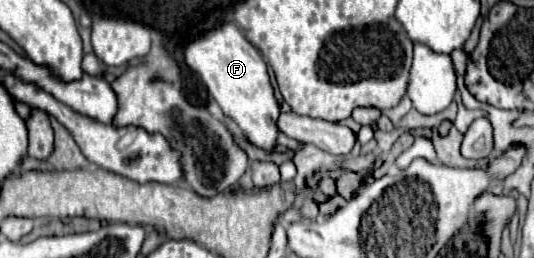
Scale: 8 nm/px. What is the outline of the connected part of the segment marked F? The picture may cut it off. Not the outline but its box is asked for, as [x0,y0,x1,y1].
[186,22,280,152]

